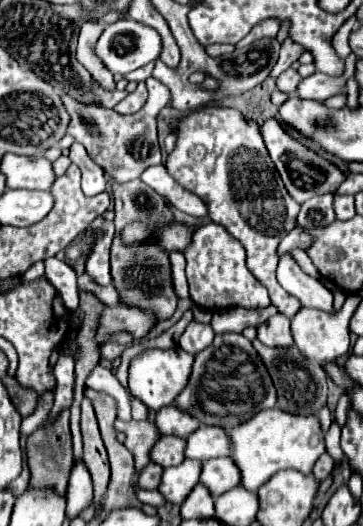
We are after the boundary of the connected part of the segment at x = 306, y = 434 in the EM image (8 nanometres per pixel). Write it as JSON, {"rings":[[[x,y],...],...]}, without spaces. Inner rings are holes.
{"rings":[[[278,408],[262,410],[248,422],[232,428],[228,432],[232,442],[232,460],[240,470],[240,486],[256,492],[262,482],[280,470],[298,470],[302,474],[312,474],[314,462],[326,452],[324,434],[316,416],[294,416]]]}

